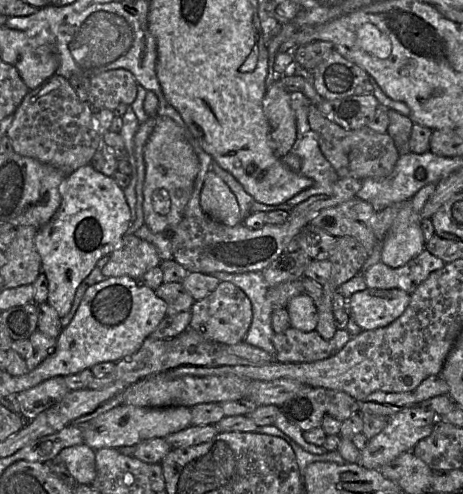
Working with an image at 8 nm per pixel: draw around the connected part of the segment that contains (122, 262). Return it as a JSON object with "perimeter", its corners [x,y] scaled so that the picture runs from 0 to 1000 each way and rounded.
{"perimeter":[[[270,474],[257,496],[238,512],[235,526],[218,551],[227,563],[279,559],[300,565],[346,532],[348,524],[333,496],[289,474]]]}

